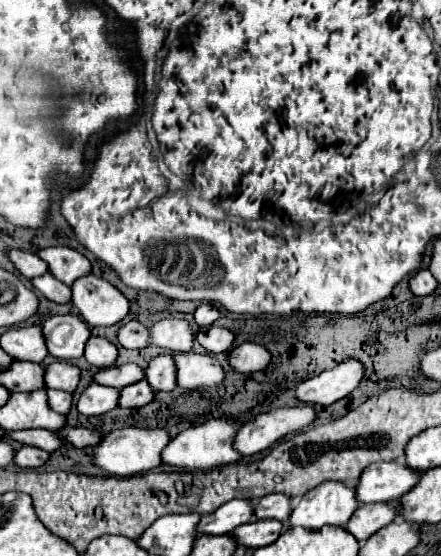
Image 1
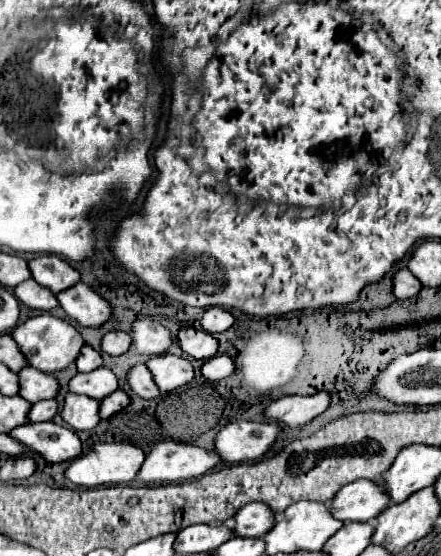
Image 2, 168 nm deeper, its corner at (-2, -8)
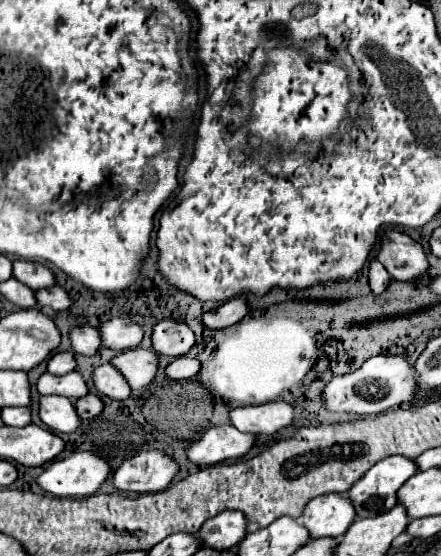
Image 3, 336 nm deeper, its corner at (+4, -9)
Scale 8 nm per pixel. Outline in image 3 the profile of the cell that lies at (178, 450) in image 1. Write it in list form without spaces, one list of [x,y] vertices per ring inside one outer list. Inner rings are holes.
[[[152,449],[124,459],[122,465],[114,471],[112,483],[118,491],[150,493],[166,489],[178,473],[180,467],[176,459],[164,451]]]

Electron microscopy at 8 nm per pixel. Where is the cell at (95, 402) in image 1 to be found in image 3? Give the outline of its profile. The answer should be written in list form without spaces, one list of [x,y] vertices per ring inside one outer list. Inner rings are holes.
[[[58,395],[40,397],[40,419],[56,433],[72,433],[80,427],[80,417],[74,403]]]

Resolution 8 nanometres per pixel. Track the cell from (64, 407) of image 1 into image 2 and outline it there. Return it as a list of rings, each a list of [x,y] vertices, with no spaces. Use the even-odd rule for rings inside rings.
[[[40,400],[40,402],[32,404],[32,408],[28,412],[28,420],[30,422],[48,422],[48,420],[52,420],[52,416],[56,412],[58,412],[56,400]]]

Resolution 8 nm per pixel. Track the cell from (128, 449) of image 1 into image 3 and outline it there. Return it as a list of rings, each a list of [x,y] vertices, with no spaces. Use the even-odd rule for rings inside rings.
[[[80,451],[80,453],[72,453],[70,457],[52,461],[44,473],[38,477],[38,485],[56,497],[90,497],[98,491],[98,487],[110,477],[112,467],[106,459],[102,459],[100,455],[96,455],[94,451]]]

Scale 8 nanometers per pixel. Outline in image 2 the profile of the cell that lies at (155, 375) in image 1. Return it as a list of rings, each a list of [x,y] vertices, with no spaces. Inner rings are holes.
[[[134,364],[126,374],[126,384],[130,386],[130,392],[142,396],[142,398],[156,398],[160,396],[158,388],[154,388],[154,380],[150,380],[150,372],[146,372],[144,364]]]

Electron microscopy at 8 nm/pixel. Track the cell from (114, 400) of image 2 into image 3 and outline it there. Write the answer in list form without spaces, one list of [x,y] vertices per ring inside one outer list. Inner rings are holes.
[[[88,393],[86,397],[82,397],[82,399],[76,401],[76,411],[78,411],[78,415],[80,415],[82,419],[92,419],[92,417],[100,415],[102,409],[104,409],[104,403],[102,403],[102,399],[100,399],[98,395],[94,395],[94,393]]]

